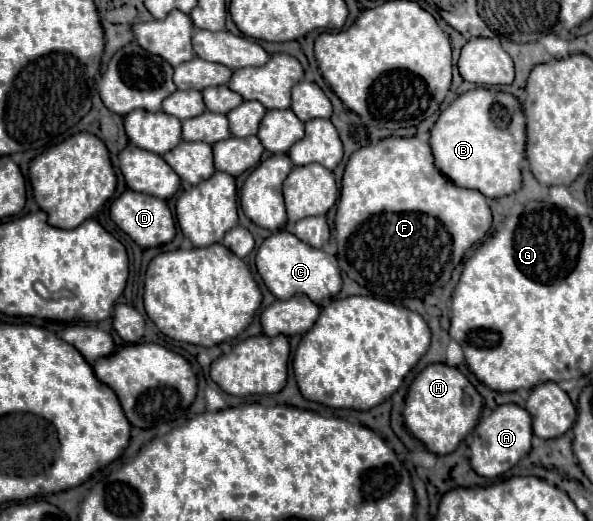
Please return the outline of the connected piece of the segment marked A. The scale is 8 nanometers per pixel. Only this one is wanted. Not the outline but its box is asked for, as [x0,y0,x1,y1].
[470,403,532,477]

